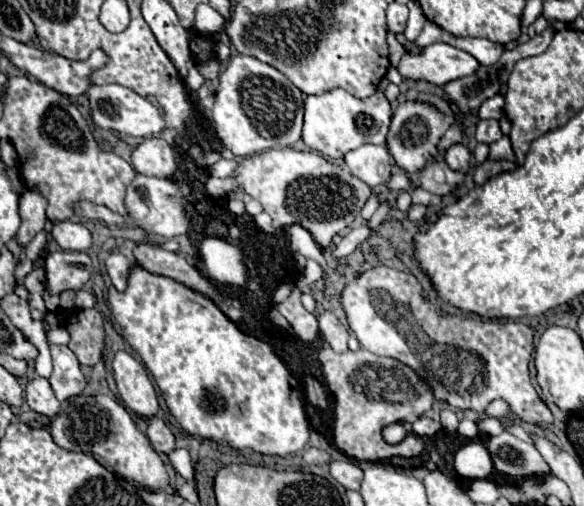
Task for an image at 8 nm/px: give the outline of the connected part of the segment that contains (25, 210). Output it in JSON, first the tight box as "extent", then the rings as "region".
{"extent":[16,190,48,244],"region":[[[26,190],[22,196],[20,196],[20,218],[22,218],[22,226],[16,234],[18,242],[20,244],[28,244],[46,224],[46,206],[48,206],[48,200],[34,192],[34,190]]]}

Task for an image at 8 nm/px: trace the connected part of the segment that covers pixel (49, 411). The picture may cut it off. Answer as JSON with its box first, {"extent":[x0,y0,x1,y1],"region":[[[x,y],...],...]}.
{"extent":[26,378,60,418],"region":[[[32,378],[32,382],[26,384],[26,404],[38,412],[44,414],[48,418],[54,418],[58,414],[60,402],[56,400],[50,384],[46,378]]]}

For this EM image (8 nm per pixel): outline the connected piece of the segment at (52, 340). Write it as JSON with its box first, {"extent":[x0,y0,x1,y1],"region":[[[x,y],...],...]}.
{"extent":[46,328,70,346],"region":[[[52,328],[48,334],[46,334],[46,342],[48,342],[48,346],[52,346],[52,344],[68,344],[68,340],[70,340],[70,336],[68,336],[68,332],[64,330],[64,328]]]}

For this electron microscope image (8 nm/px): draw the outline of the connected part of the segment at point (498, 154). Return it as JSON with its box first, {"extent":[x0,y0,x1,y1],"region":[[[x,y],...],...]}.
{"extent":[490,136,514,162],"region":[[[502,136],[502,140],[490,144],[490,156],[492,160],[508,160],[508,162],[514,162],[514,152],[512,152],[512,146],[510,146],[510,140],[508,136]]]}

